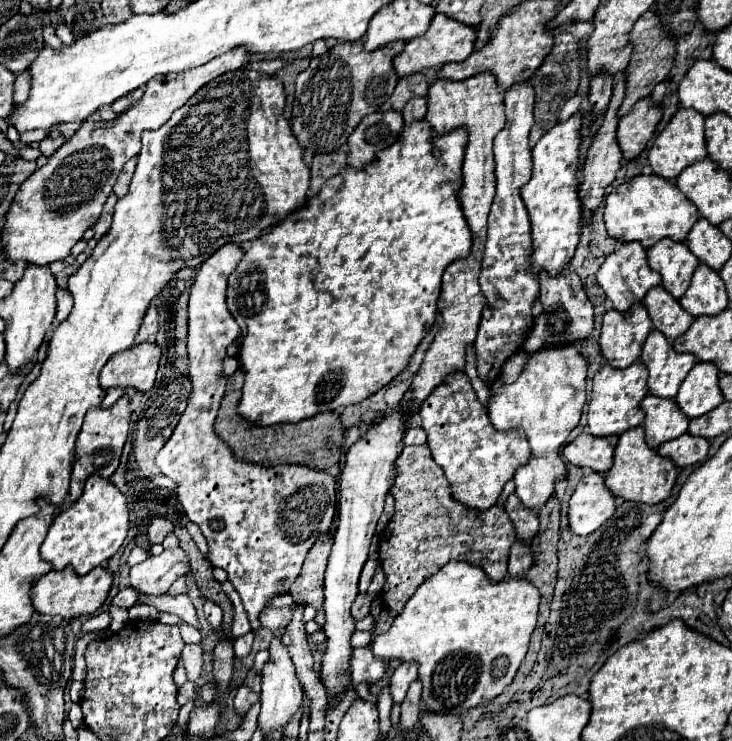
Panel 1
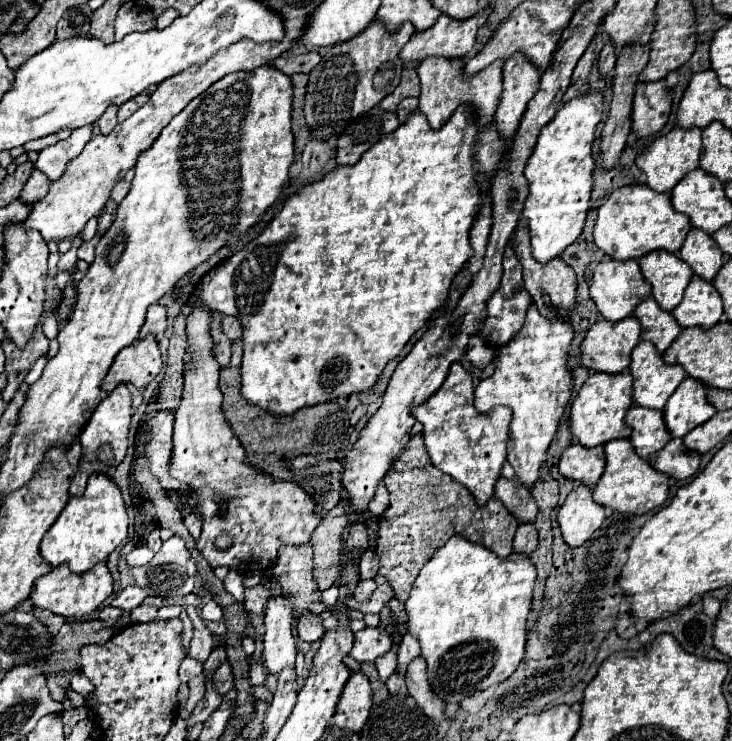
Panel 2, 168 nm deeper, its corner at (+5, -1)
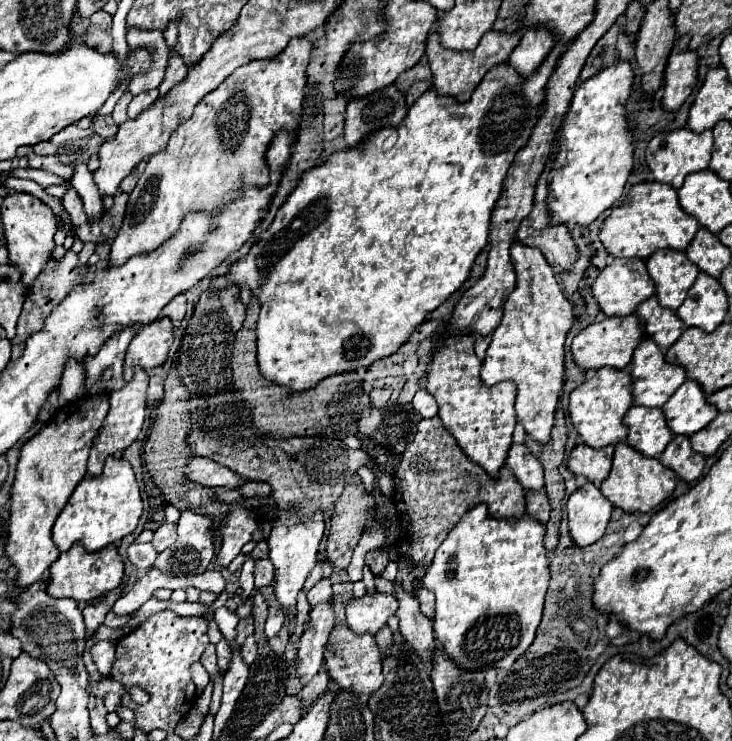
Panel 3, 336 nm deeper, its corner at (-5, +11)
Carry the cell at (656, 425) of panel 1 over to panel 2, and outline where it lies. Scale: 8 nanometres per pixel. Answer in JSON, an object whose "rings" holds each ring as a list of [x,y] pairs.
{"rings":[[[637,404],[627,412],[625,422],[633,430],[631,442],[641,458],[647,458],[649,454],[661,450],[671,440],[671,434],[663,420],[663,412],[653,412],[653,408],[637,408]]]}

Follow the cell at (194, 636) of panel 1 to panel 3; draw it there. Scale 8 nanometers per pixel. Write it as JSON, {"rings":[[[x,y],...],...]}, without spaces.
{"rings":[[[195,662],[191,666],[191,674],[193,674],[193,682],[197,684],[197,696],[201,696],[201,692],[205,690],[205,686],[209,684],[209,672],[201,666],[201,662]]]}

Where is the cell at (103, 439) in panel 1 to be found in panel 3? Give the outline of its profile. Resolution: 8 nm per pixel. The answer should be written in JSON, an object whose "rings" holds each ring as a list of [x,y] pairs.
{"rings":[[[135,368],[135,376],[131,382],[127,382],[121,390],[111,392],[111,410],[107,418],[103,420],[103,428],[99,436],[95,438],[89,454],[87,472],[89,476],[99,476],[103,472],[103,464],[107,456],[113,456],[117,452],[123,452],[127,446],[131,446],[137,440],[137,434],[141,432],[143,420],[145,420],[145,408],[147,408],[147,386],[149,386],[149,374],[143,368]]]}

